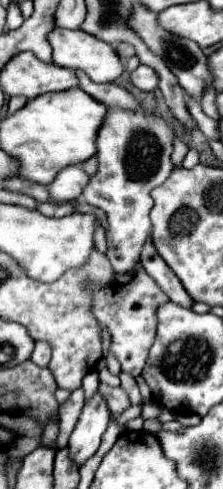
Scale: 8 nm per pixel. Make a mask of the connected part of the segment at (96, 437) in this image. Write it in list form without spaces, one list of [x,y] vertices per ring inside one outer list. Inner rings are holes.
[[[96,393],[90,401],[86,401],[82,415],[68,441],[70,459],[78,467],[82,467],[86,459],[90,459],[98,451],[100,439],[108,427],[108,421],[110,421],[110,409],[106,407],[106,401],[102,399],[102,395]]]

